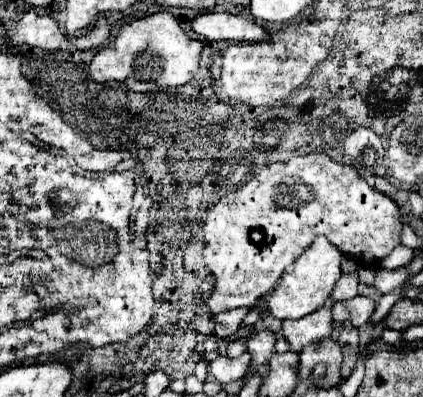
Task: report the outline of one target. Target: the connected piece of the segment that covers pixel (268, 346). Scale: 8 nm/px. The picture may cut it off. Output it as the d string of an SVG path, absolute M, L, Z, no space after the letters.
M261 330L261 332L253 332L253 334L245 336L243 340L245 340L245 346L247 346L247 352L253 356L247 376L259 374L261 378L265 378L267 372L269 372L267 362L271 358L271 354L275 352L277 336L273 332L269 332L269 330Z

